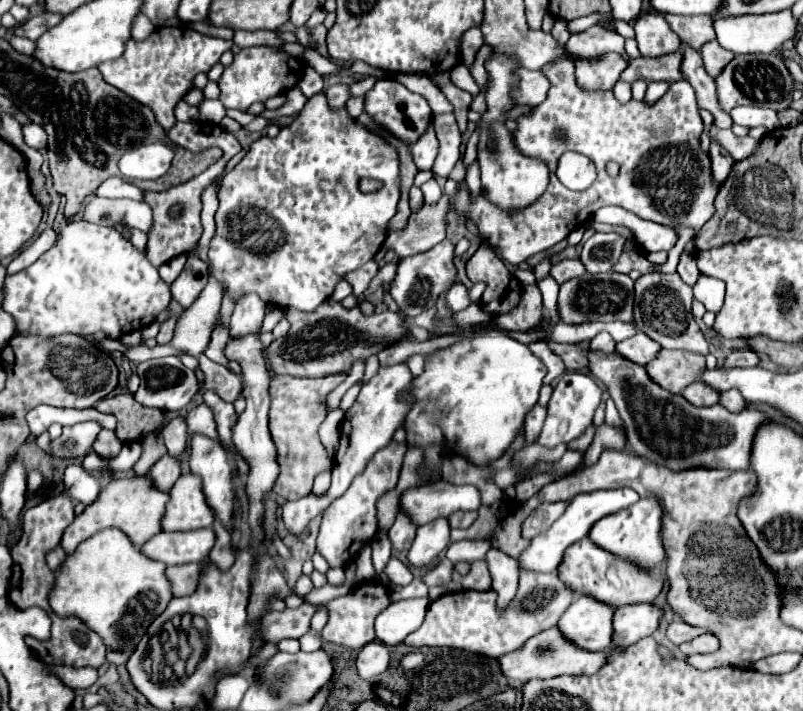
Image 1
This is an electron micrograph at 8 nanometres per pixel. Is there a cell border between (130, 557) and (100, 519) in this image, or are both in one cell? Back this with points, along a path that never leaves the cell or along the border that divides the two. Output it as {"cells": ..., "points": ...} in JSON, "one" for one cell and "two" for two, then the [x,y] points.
{"cells":"two","points":[[67,554],[74,551],[82,541],[107,528],[119,529],[139,548]]}

